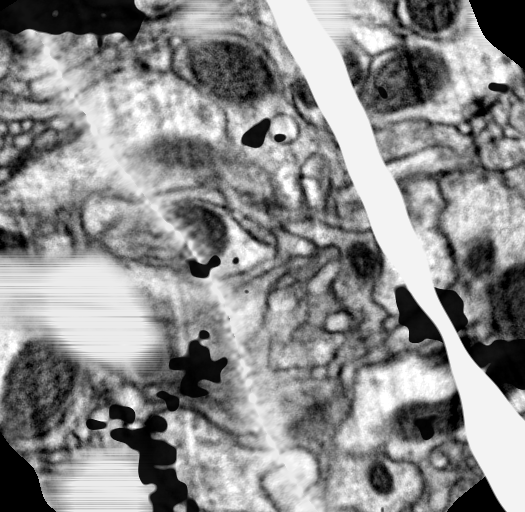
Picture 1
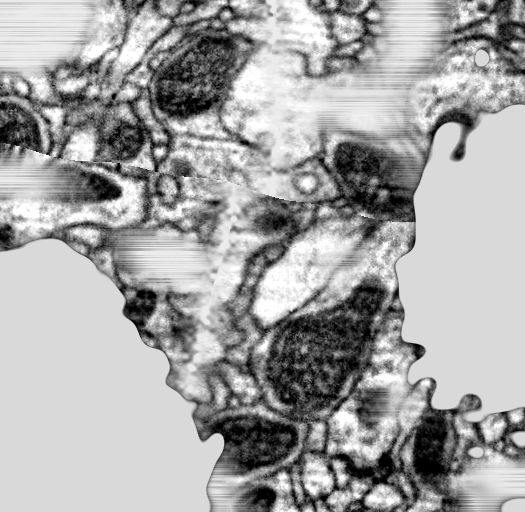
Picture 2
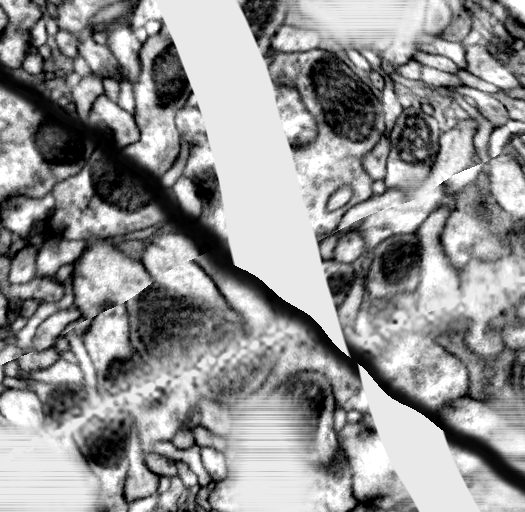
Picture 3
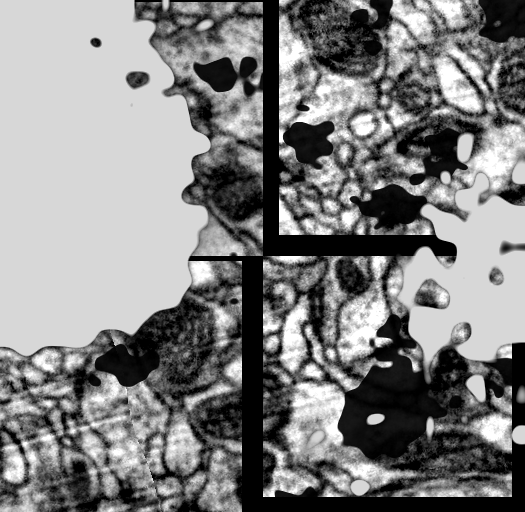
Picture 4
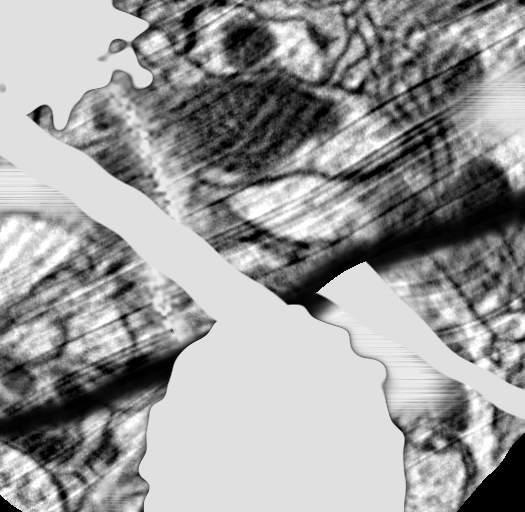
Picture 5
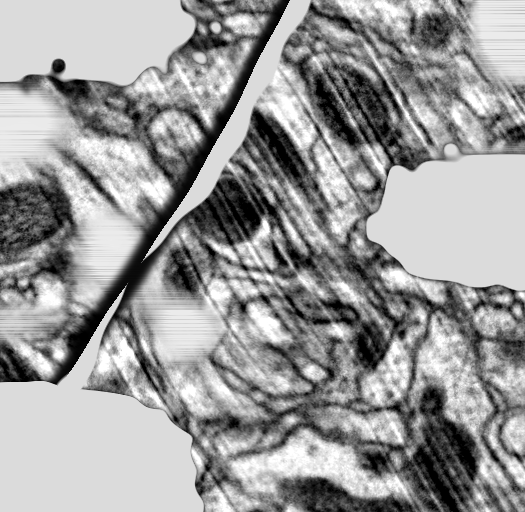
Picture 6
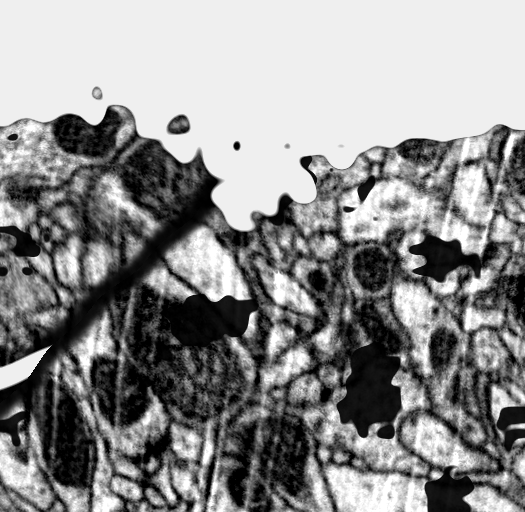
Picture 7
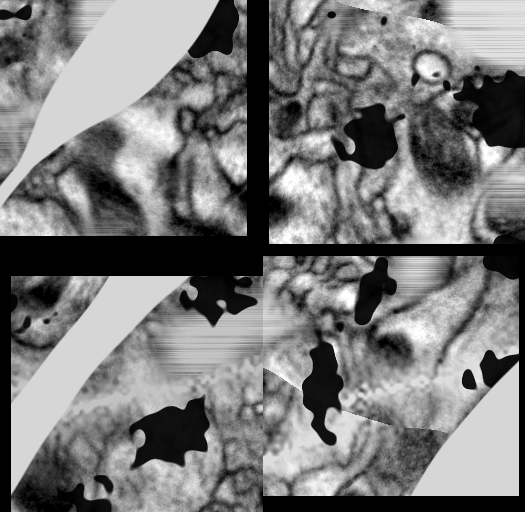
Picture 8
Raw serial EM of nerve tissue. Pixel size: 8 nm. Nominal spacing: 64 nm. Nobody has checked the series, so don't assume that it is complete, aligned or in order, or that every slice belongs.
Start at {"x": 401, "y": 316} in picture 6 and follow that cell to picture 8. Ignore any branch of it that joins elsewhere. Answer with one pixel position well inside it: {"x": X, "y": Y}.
{"x": 319, "y": 115}

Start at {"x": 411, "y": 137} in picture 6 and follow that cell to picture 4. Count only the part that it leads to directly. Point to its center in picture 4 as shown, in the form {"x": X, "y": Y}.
{"x": 401, "y": 56}

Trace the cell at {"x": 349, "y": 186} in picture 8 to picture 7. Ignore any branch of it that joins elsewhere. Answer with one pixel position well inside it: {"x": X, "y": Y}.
{"x": 472, "y": 318}

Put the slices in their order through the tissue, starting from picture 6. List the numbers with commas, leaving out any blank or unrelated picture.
6, 1, 8, 4, 2, 5, 7, 3

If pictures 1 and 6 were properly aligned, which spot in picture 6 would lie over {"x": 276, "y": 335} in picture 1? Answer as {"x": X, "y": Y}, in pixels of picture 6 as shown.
{"x": 232, "y": 334}

